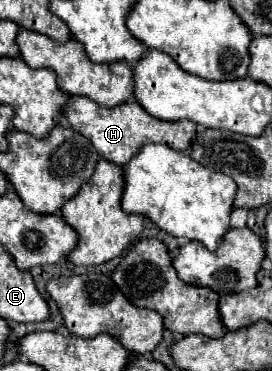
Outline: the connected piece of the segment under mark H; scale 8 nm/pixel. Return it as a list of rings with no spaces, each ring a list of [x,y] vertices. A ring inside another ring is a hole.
[[[72,96],[68,106],[64,108],[64,114],[72,124],[72,128],[78,130],[82,136],[86,136],[92,142],[92,146],[100,152],[100,156],[116,164],[126,164],[132,156],[136,156],[136,148],[140,148],[140,144],[166,144],[174,150],[188,152],[188,144],[192,144],[192,136],[196,134],[198,128],[190,120],[178,120],[178,122],[156,120],[154,116],[148,116],[148,112],[144,112],[144,108],[136,104],[136,100],[130,100],[114,108],[104,108],[94,100]]]

